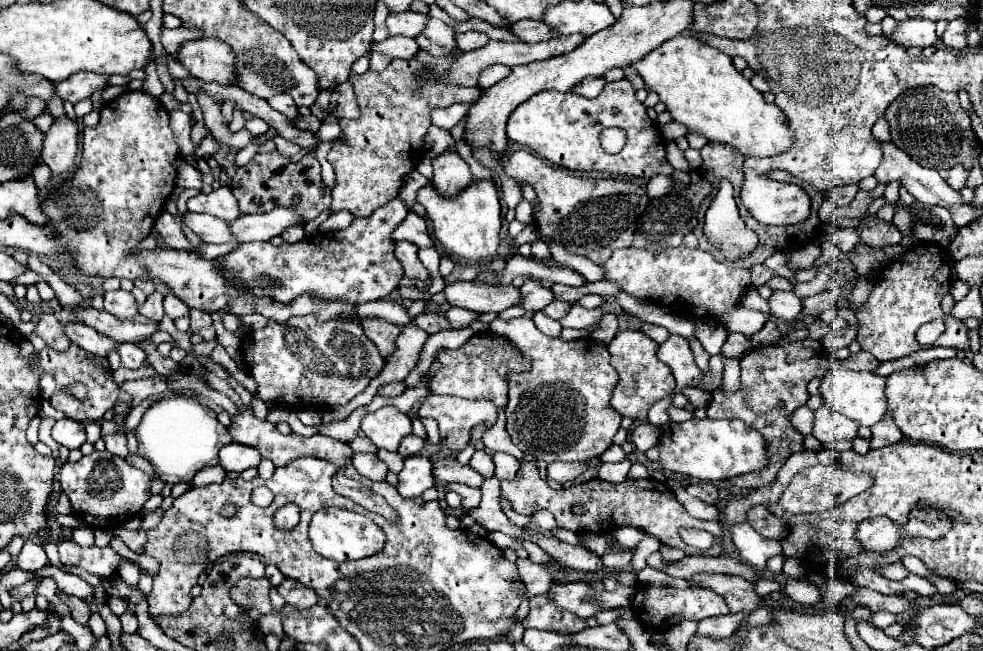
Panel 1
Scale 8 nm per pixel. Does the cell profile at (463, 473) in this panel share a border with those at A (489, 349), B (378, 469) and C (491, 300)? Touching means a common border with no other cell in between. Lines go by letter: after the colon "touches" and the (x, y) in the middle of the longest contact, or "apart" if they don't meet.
A: apart
B: apart
C: apart

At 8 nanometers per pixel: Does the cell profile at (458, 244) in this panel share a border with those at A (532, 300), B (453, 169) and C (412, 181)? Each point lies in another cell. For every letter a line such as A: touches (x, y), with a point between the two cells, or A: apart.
A: apart
B: touches (449, 198)
C: touches (418, 189)

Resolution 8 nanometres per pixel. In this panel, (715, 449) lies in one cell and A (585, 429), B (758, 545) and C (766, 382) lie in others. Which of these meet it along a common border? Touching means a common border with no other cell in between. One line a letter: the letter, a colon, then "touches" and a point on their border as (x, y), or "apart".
A: apart
B: apart
C: touches (749, 427)

